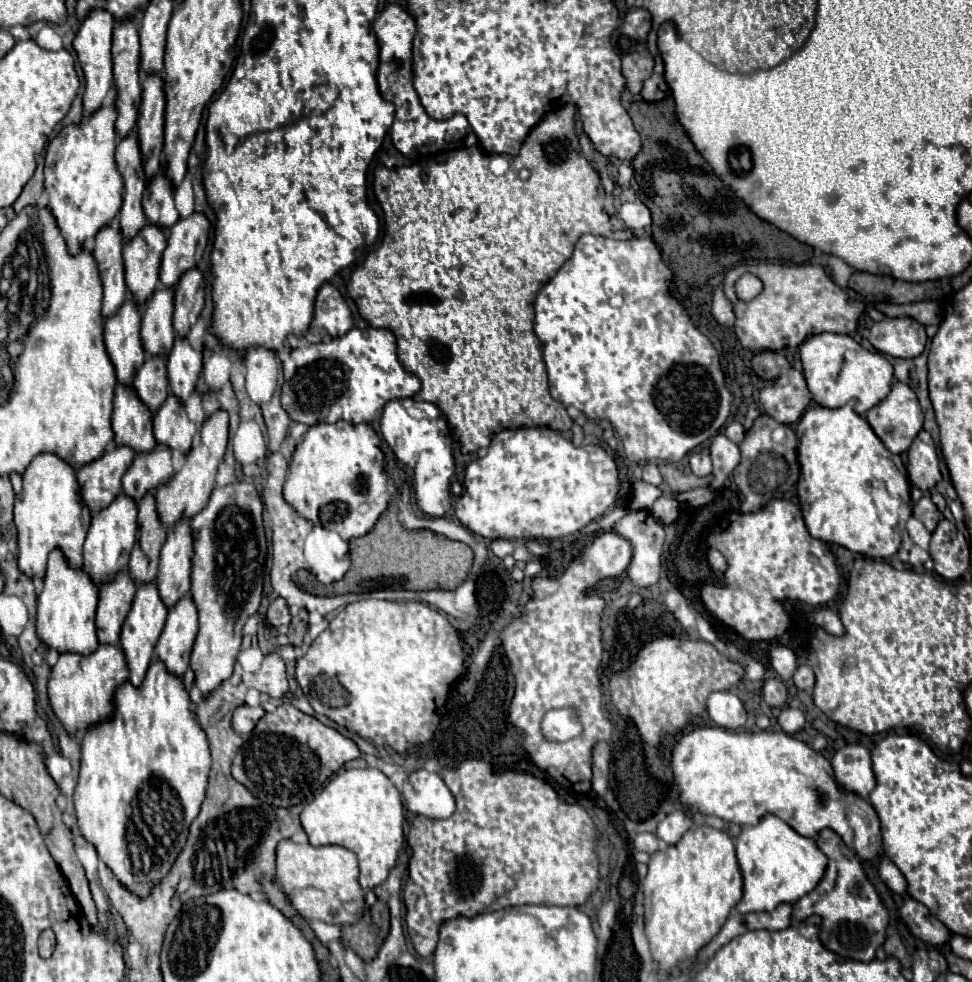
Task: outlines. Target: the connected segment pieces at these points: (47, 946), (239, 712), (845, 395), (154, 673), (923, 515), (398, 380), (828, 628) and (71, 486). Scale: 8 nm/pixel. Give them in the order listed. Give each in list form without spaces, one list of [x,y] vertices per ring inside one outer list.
[[[43,930],[39,936],[39,954],[43,958],[49,958],[53,952],[53,944],[55,944],[55,934],[51,930]]]
[[[239,706],[232,715],[232,728],[239,734],[245,741],[249,739],[248,736],[243,734],[249,734],[255,724],[261,720],[261,716],[265,714],[265,710],[261,706],[257,708],[251,708],[251,706]]]
[[[835,332],[813,334],[799,346],[799,354],[809,392],[813,400],[821,406],[839,408],[845,406],[847,402],[853,402],[853,410],[863,416],[891,390],[893,366],[887,362],[885,356],[865,350],[851,336]]]
[[[153,660],[145,680],[141,686],[133,686],[129,680],[125,680],[121,686],[117,686],[115,694],[113,694],[113,714],[107,720],[101,720],[97,724],[93,724],[91,728],[87,728],[83,732],[81,738],[81,770],[79,770],[79,782],[75,788],[75,812],[77,812],[77,820],[79,820],[79,830],[85,836],[87,842],[91,842],[97,848],[99,858],[113,870],[113,874],[119,878],[121,884],[125,884],[129,890],[145,896],[149,892],[149,888],[153,884],[157,884],[171,868],[171,864],[175,862],[177,854],[181,852],[181,848],[185,846],[187,840],[187,832],[189,832],[189,824],[195,820],[195,816],[199,814],[201,802],[205,798],[205,788],[207,788],[207,774],[211,768],[211,752],[209,752],[209,740],[207,734],[203,732],[203,728],[199,726],[195,714],[191,712],[191,698],[189,698],[189,690],[185,686],[185,680],[177,680],[177,676],[169,676],[169,672],[165,672],[165,664],[161,664],[161,660]]]
[[[927,494],[913,506],[913,516],[915,516],[917,520],[921,520],[923,526],[925,526],[929,532],[935,530],[939,518],[941,518],[937,506],[931,502],[931,496],[927,496]]]
[[[351,328],[345,336],[333,338],[331,342],[309,344],[305,348],[291,350],[291,356],[283,362],[285,382],[281,386],[281,406],[289,412],[289,418],[307,426],[319,422],[337,422],[347,420],[351,424],[373,424],[381,418],[383,406],[395,398],[411,398],[421,382],[417,376],[405,372],[395,354],[395,336],[385,328]]]
[[[819,608],[815,612],[815,624],[819,624],[829,634],[835,634],[835,636],[843,634],[843,624],[839,620],[839,614],[829,608]]]
[[[53,452],[37,454],[23,472],[23,488],[15,496],[15,526],[19,532],[19,568],[27,576],[43,578],[47,566],[47,554],[53,548],[61,548],[73,568],[83,566],[83,540],[91,524],[91,510],[83,502],[77,484],[75,468],[53,456]]]

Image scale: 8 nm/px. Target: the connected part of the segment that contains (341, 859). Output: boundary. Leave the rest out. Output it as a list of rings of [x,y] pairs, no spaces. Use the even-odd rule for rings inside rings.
[[[281,840],[281,842],[279,842],[279,846],[277,846],[277,882],[281,884],[283,894],[285,894],[285,896],[291,900],[293,908],[295,908],[295,910],[297,910],[297,912],[299,912],[299,914],[305,918],[305,920],[319,920],[319,922],[337,924],[337,926],[355,924],[355,922],[359,920],[359,916],[361,916],[361,910],[363,910],[363,890],[361,890],[361,886],[359,886],[357,878],[359,878],[357,856],[355,856],[351,850],[343,848],[343,846],[317,846],[317,848],[313,848],[311,844],[295,844],[295,842],[291,842],[291,840]]]

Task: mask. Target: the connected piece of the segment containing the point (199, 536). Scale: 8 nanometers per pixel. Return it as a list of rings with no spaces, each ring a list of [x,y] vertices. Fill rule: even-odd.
[[[241,480],[215,488],[207,506],[191,518],[193,540],[195,540],[191,596],[199,610],[199,634],[193,646],[191,666],[195,670],[195,684],[205,696],[233,674],[233,664],[241,646],[241,626],[251,614],[259,610],[261,604],[263,570],[265,570],[265,556],[267,556],[261,512],[263,512],[263,502],[257,488],[249,480]]]

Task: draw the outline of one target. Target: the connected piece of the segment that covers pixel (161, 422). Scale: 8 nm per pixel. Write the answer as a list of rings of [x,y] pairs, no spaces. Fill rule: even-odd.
[[[169,394],[153,414],[153,430],[159,444],[167,444],[171,450],[181,450],[185,454],[197,434],[197,424],[189,420],[183,402]]]

